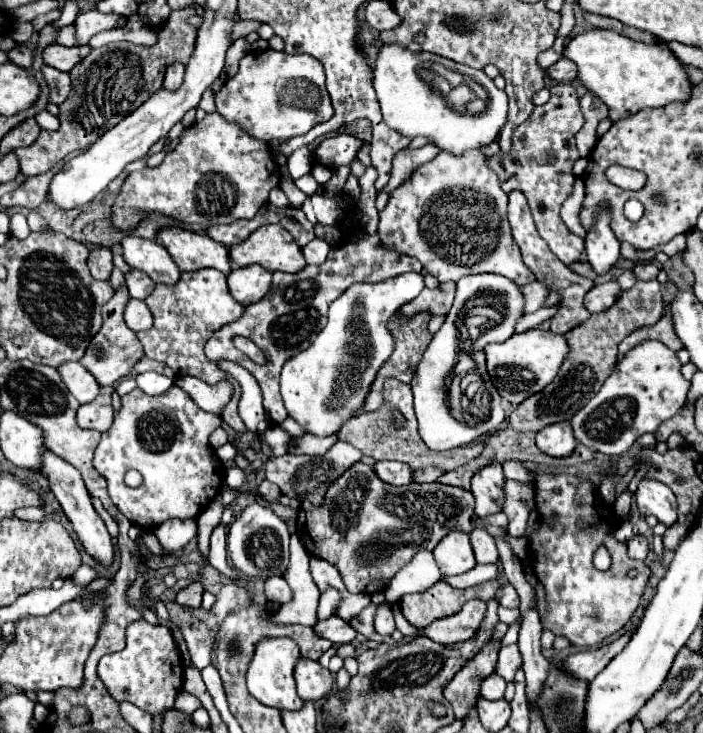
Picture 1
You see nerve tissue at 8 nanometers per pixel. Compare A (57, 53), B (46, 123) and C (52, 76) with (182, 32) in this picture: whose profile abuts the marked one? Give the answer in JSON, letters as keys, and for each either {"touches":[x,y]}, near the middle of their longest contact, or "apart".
{"A":{"touches":[81,61]},"B":{"touches":[54,130]},"C":{"touches":[70,90]}}

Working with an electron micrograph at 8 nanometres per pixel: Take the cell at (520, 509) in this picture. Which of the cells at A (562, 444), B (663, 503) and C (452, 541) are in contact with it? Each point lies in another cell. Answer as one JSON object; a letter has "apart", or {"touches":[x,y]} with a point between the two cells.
{"A":"apart","B":"apart","C":"apart"}

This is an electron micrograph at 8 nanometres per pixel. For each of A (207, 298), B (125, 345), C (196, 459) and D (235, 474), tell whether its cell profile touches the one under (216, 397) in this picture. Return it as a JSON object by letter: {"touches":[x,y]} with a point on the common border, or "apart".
{"A":{"touches":[200,378]},"B":"apart","C":{"touches":[195,402]},"D":"apart"}

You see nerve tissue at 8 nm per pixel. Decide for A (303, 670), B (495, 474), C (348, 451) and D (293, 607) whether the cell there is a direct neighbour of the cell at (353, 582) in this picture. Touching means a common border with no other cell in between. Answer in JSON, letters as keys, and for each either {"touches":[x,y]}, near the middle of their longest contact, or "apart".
{"A":"apart","B":{"touches":[474,506]},"C":{"touches":[329,485]},"D":{"touches":[302,544]}}

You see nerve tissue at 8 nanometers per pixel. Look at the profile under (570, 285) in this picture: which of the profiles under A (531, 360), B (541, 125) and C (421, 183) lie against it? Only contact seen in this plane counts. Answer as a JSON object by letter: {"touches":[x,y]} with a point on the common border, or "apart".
{"A":{"touches":[554,332]},"B":{"touches":[537,229]},"C":{"touches":[515,241]}}

